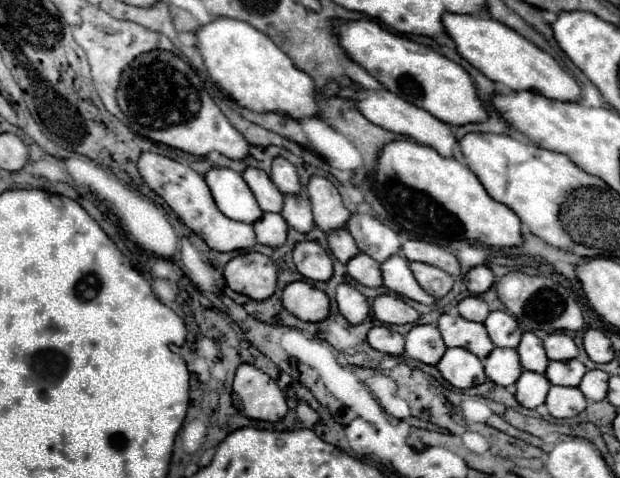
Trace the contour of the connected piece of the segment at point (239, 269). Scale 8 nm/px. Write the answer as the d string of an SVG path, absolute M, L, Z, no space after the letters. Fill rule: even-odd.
M240 253L224 267L228 287L254 301L266 301L276 291L276 267L262 253Z

